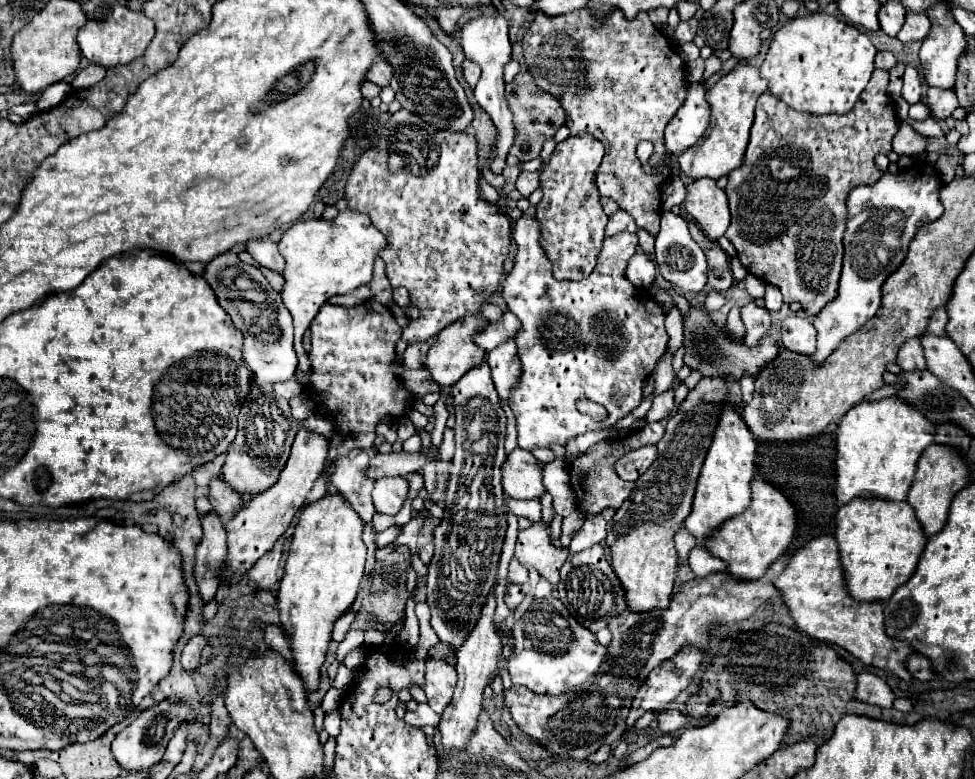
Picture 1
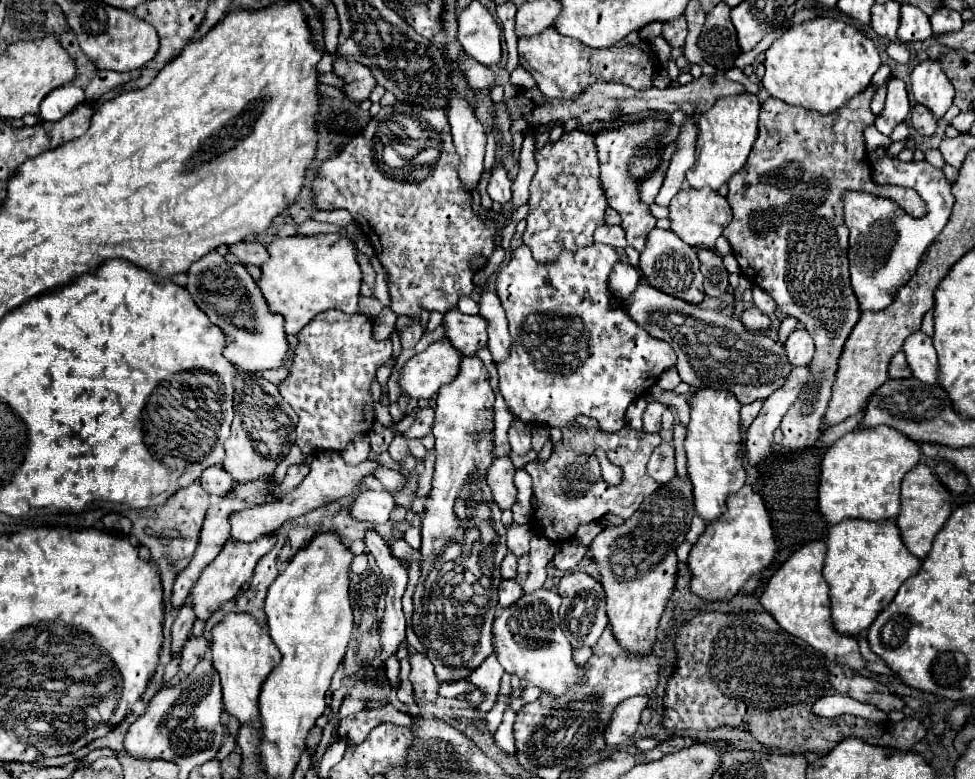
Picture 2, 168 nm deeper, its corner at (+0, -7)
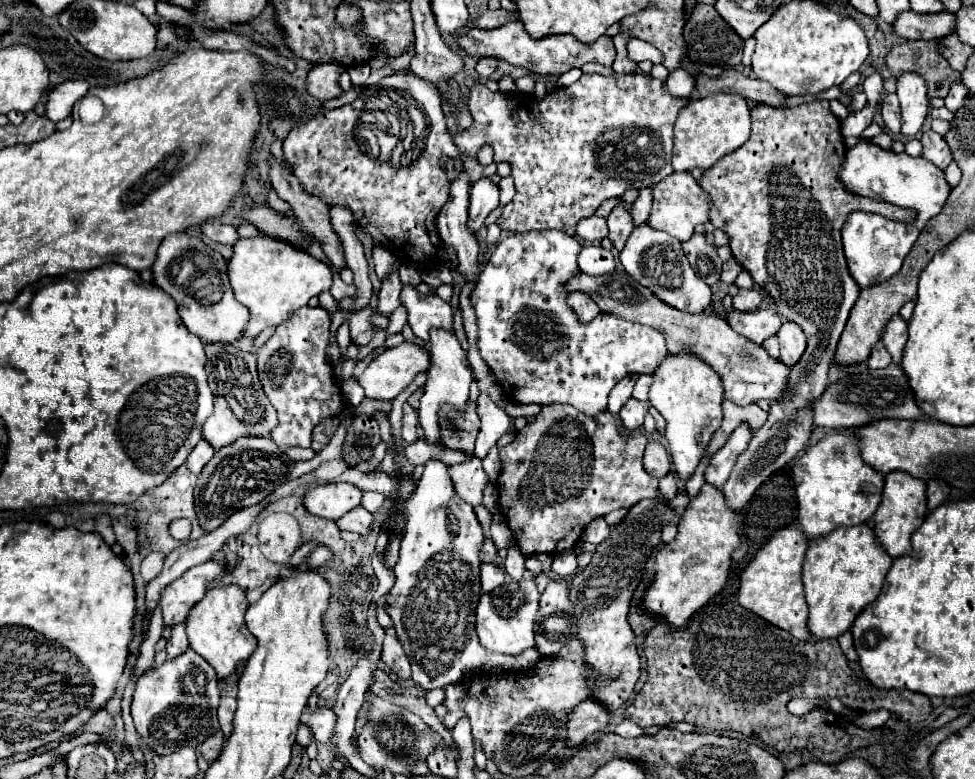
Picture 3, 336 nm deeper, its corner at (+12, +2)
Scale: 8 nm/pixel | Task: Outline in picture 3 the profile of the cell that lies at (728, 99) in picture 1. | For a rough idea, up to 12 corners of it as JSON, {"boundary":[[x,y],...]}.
{"boundary":[[743,96],[689,102],[673,132],[673,168],[707,170],[751,132]]}

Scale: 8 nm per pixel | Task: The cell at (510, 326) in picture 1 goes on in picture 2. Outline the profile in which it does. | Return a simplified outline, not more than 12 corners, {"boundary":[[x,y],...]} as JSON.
{"boundary":[[445,313],[447,339],[463,353],[487,347],[487,321]]}

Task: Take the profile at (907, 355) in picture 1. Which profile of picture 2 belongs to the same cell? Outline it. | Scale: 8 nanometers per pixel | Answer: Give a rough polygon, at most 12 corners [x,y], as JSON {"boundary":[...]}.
{"boundary":[[899,351],[889,363],[889,377],[911,377],[905,353]]}

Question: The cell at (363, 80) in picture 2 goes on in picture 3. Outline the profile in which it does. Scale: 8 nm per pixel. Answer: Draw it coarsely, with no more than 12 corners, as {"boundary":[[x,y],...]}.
{"boundary":[[315,64],[305,90],[325,102],[337,98],[341,88],[339,64]]}

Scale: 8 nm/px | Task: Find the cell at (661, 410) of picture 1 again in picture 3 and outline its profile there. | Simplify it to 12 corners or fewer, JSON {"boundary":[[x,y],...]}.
{"boundary":[[627,400],[619,412],[627,430],[641,428],[649,404]]}

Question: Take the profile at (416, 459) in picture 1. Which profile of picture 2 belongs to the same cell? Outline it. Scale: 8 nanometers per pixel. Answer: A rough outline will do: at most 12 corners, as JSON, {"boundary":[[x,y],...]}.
{"boundary":[[317,453],[281,501],[231,513],[231,535],[255,541],[285,521],[339,501],[381,463]]}

